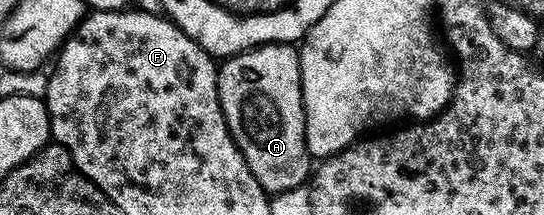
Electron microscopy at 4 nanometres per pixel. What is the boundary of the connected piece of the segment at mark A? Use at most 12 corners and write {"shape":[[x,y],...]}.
{"shape":[[298,49],[222,59],[219,103],[271,196],[312,173]]}

